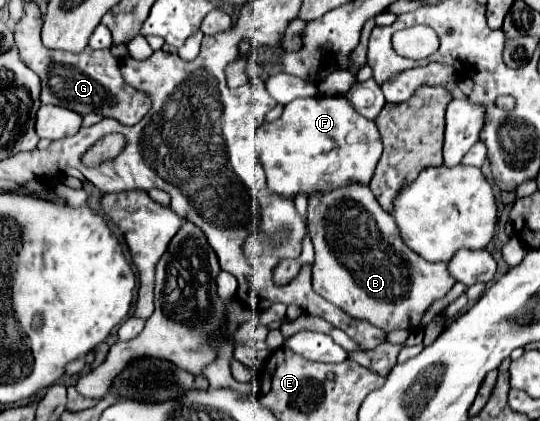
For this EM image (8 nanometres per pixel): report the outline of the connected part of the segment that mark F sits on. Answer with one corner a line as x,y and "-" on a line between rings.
312,96
312,98
296,98
290,104
284,106
284,114
272,122
262,124
258,132
254,134
254,150
258,152
266,176
268,176
268,188
272,192
284,194
294,198
300,192
312,194
312,192
328,192
334,190
350,180
356,180
360,184
368,184
374,168
382,154
382,140
380,132
374,122
360,116
348,98
326,98
326,96

